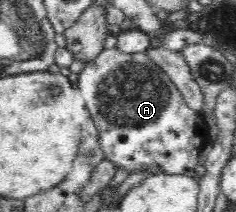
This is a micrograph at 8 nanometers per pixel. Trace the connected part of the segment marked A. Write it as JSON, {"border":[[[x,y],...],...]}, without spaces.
{"border":[[[116,47],[103,50],[79,73],[78,88],[85,100],[84,107],[100,133],[104,158],[114,162],[118,169],[126,168],[131,172],[153,169],[150,174],[168,173],[189,177],[199,173],[199,157],[212,134],[200,112],[188,106],[174,82],[144,52],[124,53]]]}

